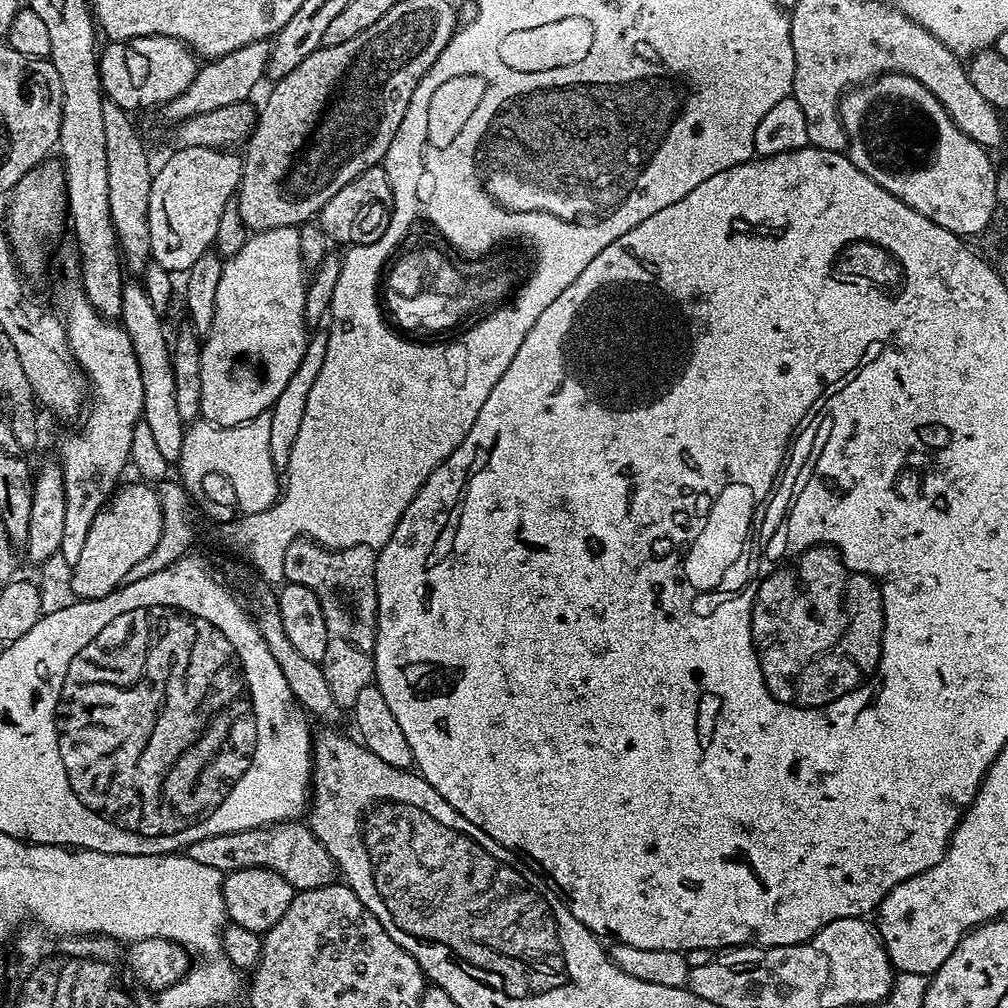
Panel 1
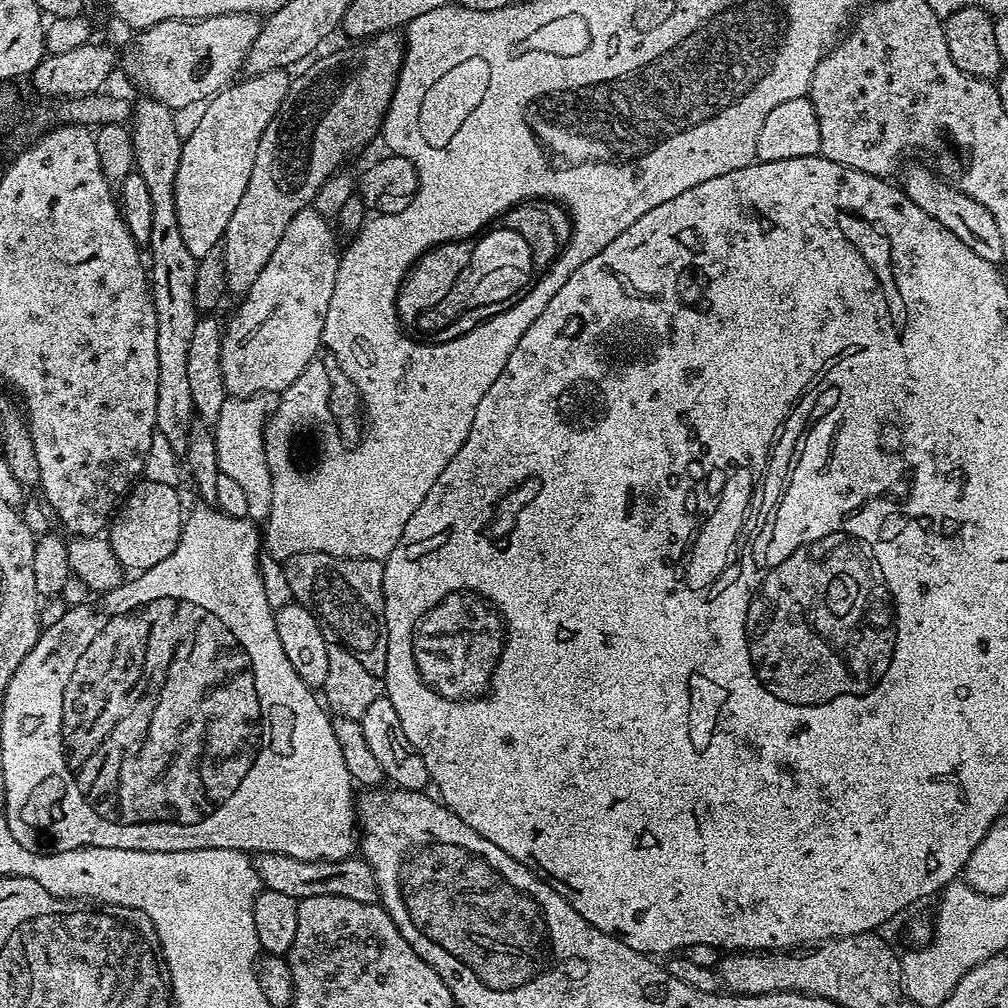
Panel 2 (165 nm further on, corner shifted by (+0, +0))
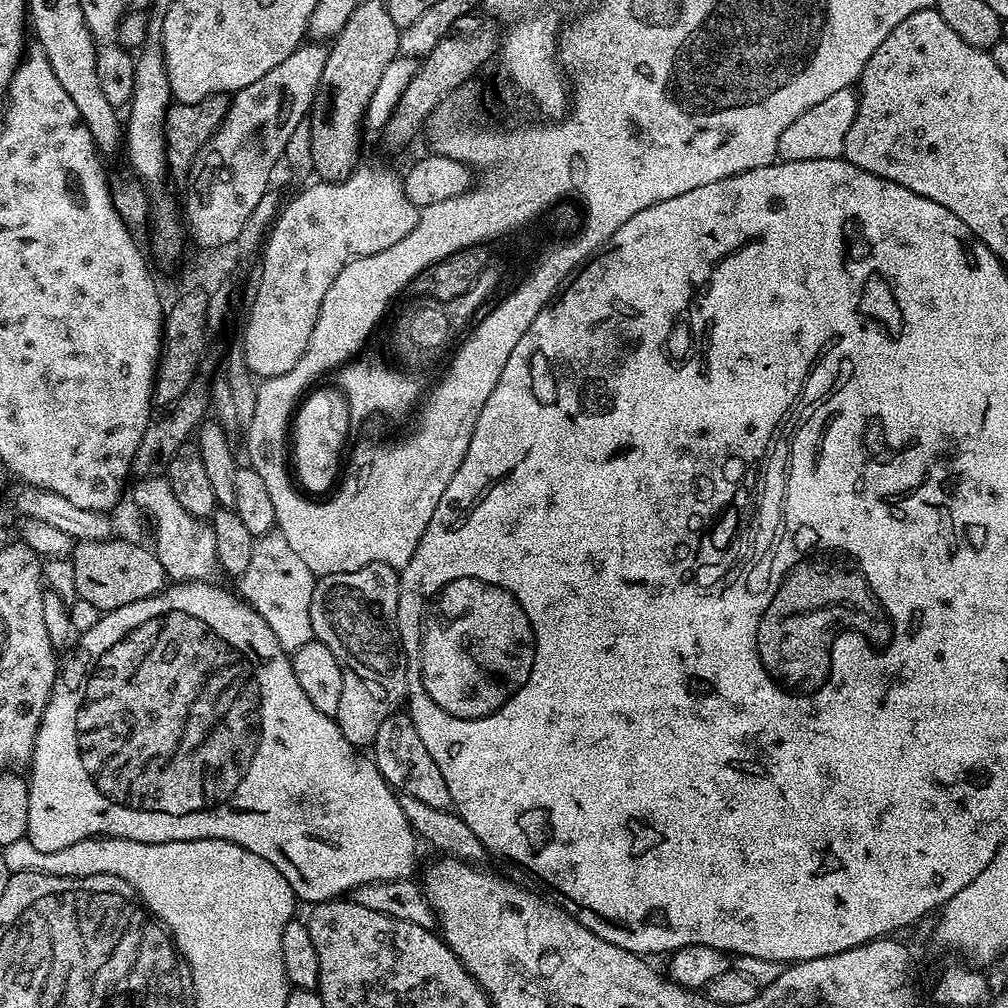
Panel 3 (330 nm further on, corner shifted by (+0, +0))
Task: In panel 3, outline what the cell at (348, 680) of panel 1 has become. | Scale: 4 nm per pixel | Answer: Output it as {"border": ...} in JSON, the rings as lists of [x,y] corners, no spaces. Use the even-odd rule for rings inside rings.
{"border":[[[367,564],[356,572],[343,572],[342,574],[326,574],[319,577],[314,586],[314,598],[310,598],[310,622],[312,623],[312,635],[321,640],[326,646],[330,646],[330,654],[338,658],[338,666],[342,666],[342,699],[338,701],[338,710],[334,717],[336,725],[342,730],[346,742],[350,742],[357,750],[367,749],[376,741],[378,726],[390,718],[390,714],[397,711],[405,703],[408,694],[408,660],[404,656],[404,647],[400,645],[400,631],[396,625],[398,618],[398,594],[400,593],[400,573],[397,569],[385,564]]]}

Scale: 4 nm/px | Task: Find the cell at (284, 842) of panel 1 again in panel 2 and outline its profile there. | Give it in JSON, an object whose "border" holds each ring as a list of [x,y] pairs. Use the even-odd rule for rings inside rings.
{"border":[[[261,852],[255,857],[256,873],[261,885],[267,890],[278,890],[278,894],[290,894],[290,898],[302,901],[319,896],[354,898],[354,902],[380,904],[378,878],[372,867],[362,858],[346,860],[302,860],[290,858],[290,854]]]}

